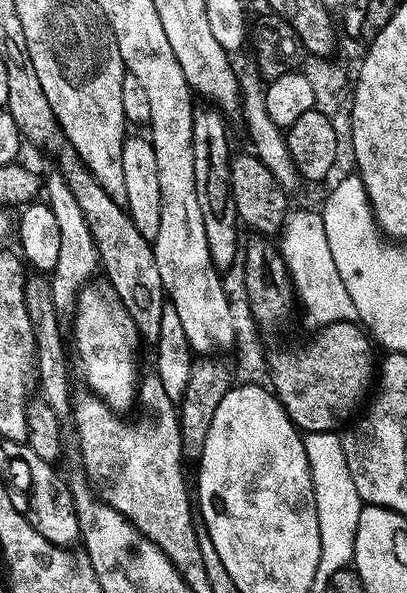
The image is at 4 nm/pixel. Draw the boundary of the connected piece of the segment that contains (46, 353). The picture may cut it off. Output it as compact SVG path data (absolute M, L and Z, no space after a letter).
M33 273L28 279L26 284L26 308L30 311L30 322L34 324L38 374L40 370L39 397L44 398L46 404L50 404L54 416L58 416L62 420L71 419L74 414L74 397L72 398L72 386L68 383L70 358L66 353L66 338L65 335L64 338L60 335L60 318L62 318L62 314L54 304L51 281L43 273Z

